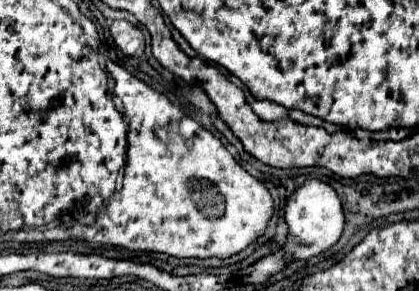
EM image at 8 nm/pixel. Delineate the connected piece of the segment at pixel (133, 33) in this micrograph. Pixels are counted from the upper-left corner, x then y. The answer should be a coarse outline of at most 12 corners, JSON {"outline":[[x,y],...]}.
{"outline":[[115,20],[110,33],[123,54],[139,58],[145,34],[131,22]]}

